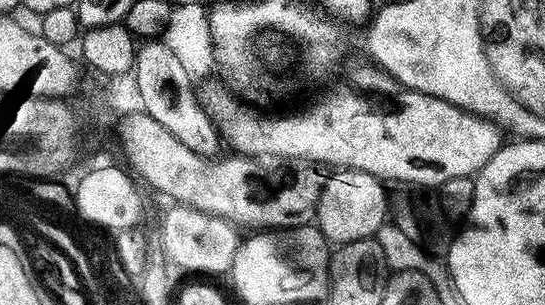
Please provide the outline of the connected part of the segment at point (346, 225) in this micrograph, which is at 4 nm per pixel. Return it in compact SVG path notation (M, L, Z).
M340 168L329 173L318 196L314 219L325 239L329 243L339 244L375 236L390 214L390 194L384 191L384 186L385 183L370 172Z

